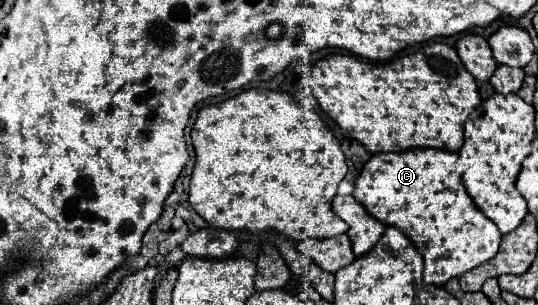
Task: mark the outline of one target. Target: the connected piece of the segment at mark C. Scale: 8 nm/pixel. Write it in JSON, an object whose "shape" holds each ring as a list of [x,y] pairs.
{"shape":[[[427,147],[427,149],[407,149],[401,153],[377,153],[365,163],[353,189],[353,197],[361,201],[363,207],[375,219],[379,219],[385,225],[401,229],[413,241],[413,245],[425,259],[423,281],[431,285],[445,285],[451,277],[459,277],[467,273],[467,269],[473,269],[489,261],[497,253],[501,241],[501,231],[497,229],[497,225],[475,207],[463,183],[457,179],[455,163],[457,153],[445,149]]]}

